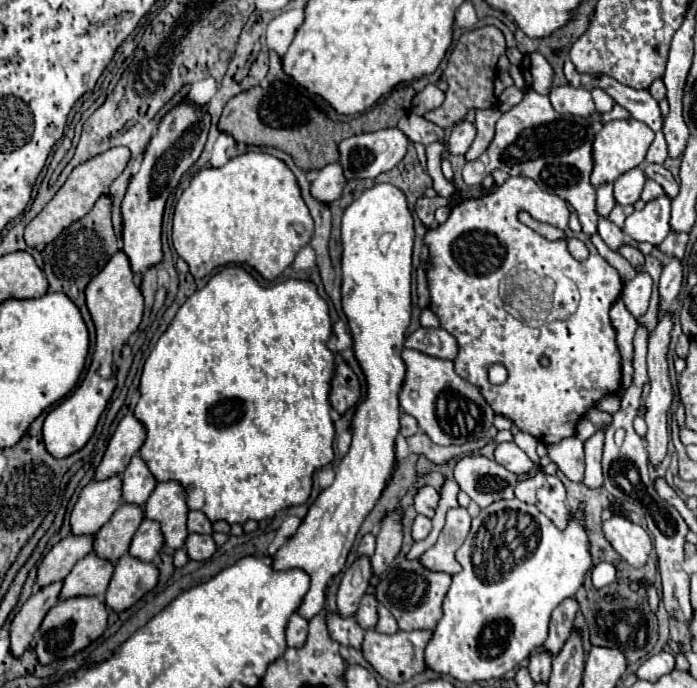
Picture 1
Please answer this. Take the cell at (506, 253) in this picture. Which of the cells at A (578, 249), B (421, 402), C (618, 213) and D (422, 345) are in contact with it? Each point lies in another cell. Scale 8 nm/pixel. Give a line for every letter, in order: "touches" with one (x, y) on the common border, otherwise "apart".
A: touches (570, 252)
B: touches (474, 386)
C: apart
D: touches (454, 338)

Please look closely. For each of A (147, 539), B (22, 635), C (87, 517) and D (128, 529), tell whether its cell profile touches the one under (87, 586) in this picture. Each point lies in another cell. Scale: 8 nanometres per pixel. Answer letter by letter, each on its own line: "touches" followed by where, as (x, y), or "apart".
A: apart
B: touches (60, 591)
C: apart
D: touches (102, 557)

